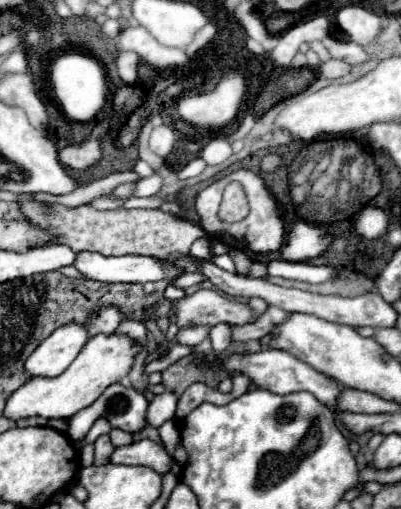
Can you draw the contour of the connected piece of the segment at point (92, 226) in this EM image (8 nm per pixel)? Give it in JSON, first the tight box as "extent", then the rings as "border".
{"extent":[19,194,211,262],"border":[[[21,194],[19,198],[21,212],[33,224],[43,224],[43,228],[55,228],[63,240],[61,244],[71,246],[73,252],[99,252],[103,256],[123,256],[123,254],[143,254],[155,256],[163,260],[177,260],[177,258],[191,258],[193,262],[207,262],[201,258],[193,258],[189,254],[191,244],[197,238],[207,238],[211,242],[211,234],[205,232],[201,226],[181,220],[173,214],[163,210],[95,210],[93,206],[61,206],[49,202],[37,202],[31,194]]]}

